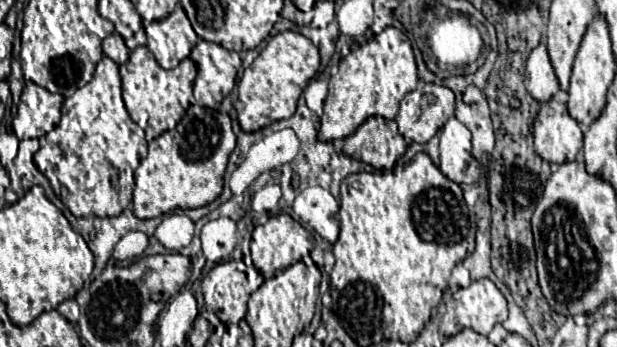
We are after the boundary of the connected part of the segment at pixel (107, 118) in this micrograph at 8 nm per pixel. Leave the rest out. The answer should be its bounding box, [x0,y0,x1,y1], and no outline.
[34,56,146,218]

